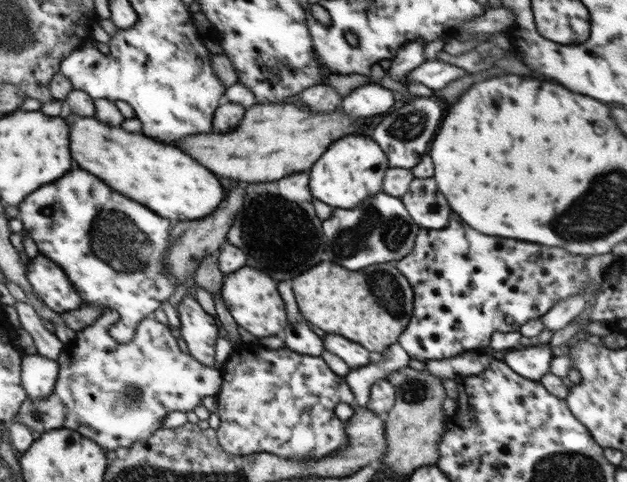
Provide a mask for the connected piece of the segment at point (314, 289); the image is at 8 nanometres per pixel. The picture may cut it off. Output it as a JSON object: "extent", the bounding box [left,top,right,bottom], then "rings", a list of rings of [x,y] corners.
{"extent":[292,261,413,353],"rings":[[[330,261],[312,267],[292,281],[298,309],[306,321],[326,333],[342,335],[368,351],[382,353],[398,341],[413,314],[413,289],[395,263],[370,265],[362,271],[348,271]]]}

